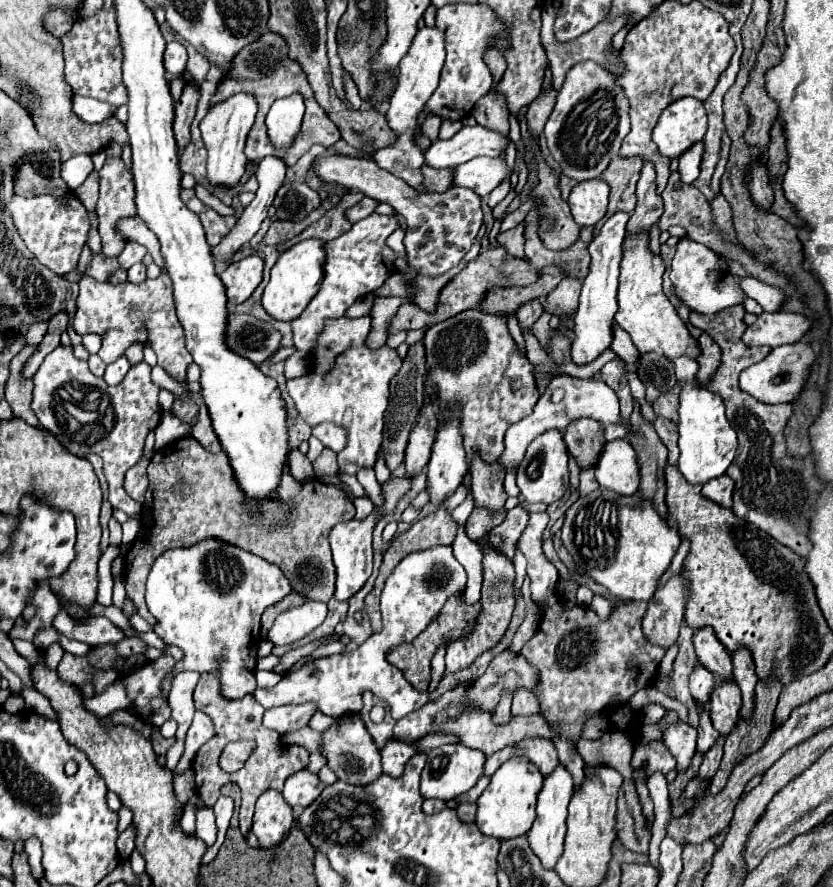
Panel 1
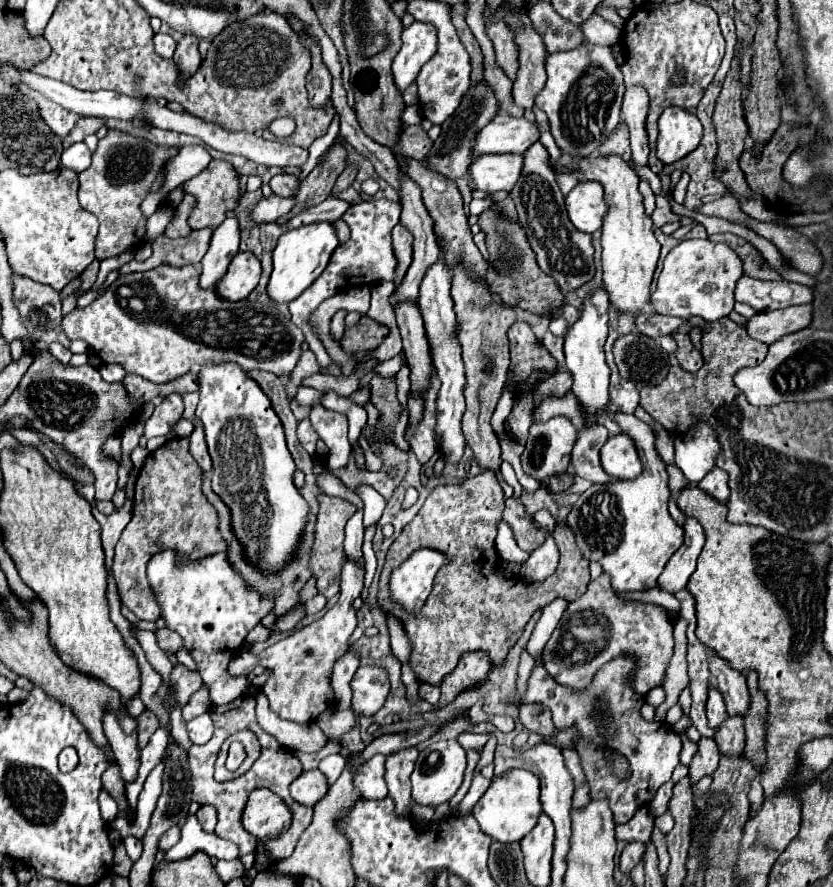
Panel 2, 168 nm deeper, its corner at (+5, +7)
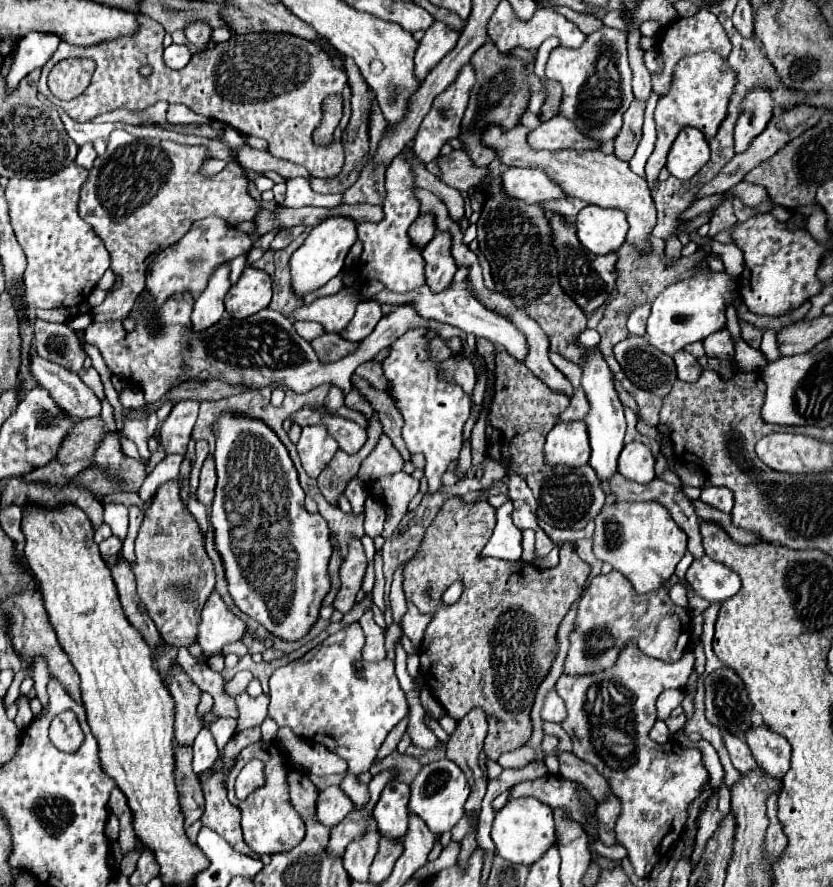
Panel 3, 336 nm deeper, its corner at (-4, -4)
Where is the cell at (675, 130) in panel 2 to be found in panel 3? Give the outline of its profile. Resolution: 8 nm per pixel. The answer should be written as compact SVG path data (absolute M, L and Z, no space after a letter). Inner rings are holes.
M680 129L676 141L670 147L666 169L680 181L692 179L710 159L710 147L706 137L694 129Z

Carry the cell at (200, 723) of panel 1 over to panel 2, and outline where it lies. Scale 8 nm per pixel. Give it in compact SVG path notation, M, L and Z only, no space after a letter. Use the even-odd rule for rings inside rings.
M201 714L187 722L187 732L193 744L207 744L213 736L213 720L209 714Z

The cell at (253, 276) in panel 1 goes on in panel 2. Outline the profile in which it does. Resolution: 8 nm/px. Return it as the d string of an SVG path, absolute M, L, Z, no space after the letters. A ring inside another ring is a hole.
M237 252L229 264L227 274L217 282L217 294L229 302L245 300L259 284L261 262L253 252Z

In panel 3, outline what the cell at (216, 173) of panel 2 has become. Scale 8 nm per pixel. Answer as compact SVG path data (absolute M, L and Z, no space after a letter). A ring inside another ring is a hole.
M114 131L110 135L106 153L102 157L96 157L88 181L82 187L80 207L78 207L80 217L86 223L90 223L104 239L106 249L110 253L110 269L122 277L122 287L112 291L102 305L92 309L94 321L124 319L132 309L136 295L144 289L144 277L150 261L158 255L160 249L166 249L172 243L176 243L192 227L194 221L210 215L222 217L232 227L244 221L254 221L258 203L248 193L250 179L246 177L242 165L230 161L218 175L202 177L199 170L208 158L207 152L205 147L182 147L162 139L140 139L126 131Z

